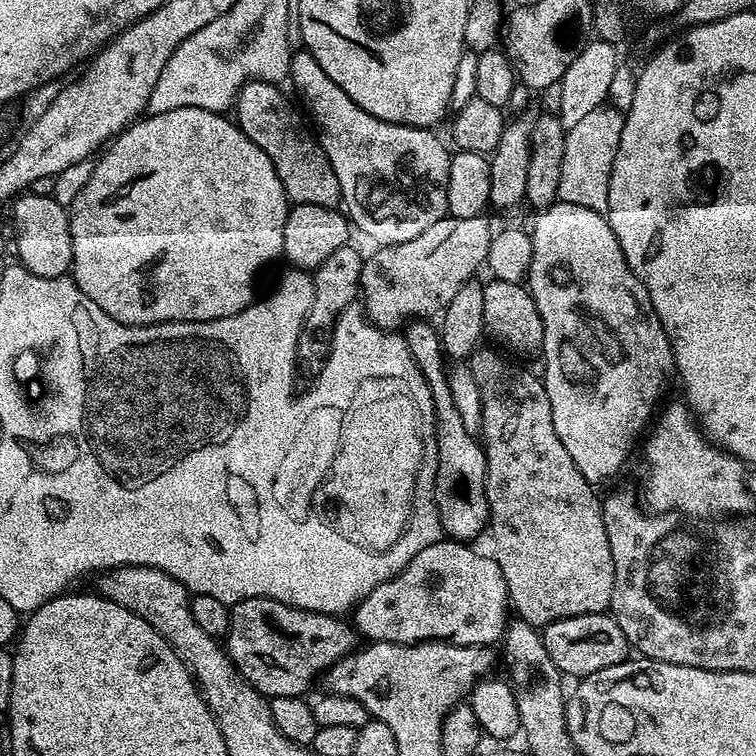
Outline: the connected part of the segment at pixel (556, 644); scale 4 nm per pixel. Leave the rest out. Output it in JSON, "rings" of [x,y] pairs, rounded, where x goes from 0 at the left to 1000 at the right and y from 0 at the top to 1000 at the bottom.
{"rings":[[[787,810],[765,812],[759,817],[743,817],[721,828],[717,840],[722,865],[728,865],[728,876],[733,876],[733,881],[738,881],[738,886],[747,896],[771,897],[791,886],[802,886],[802,881],[823,878],[833,868],[828,839],[823,839],[815,816],[808,812]]]}

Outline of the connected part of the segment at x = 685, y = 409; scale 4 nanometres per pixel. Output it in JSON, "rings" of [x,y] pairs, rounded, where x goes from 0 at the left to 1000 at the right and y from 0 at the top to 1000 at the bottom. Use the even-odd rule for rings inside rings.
{"rings":[[[898,533],[889,534],[878,546],[872,546],[873,557],[870,550],[856,573],[857,583],[856,577],[851,583],[851,665],[868,680],[911,677],[915,683],[947,683],[951,677],[992,676],[997,657],[989,652],[984,610],[966,598],[959,598],[952,589],[943,587],[923,565],[915,541],[909,533]]]}

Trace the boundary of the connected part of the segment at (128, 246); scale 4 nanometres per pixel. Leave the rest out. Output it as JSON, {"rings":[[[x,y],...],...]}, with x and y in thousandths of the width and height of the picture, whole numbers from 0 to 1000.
{"rings":[[[231,143],[224,148],[192,152],[173,163],[152,185],[136,197],[138,208],[122,218],[122,229],[108,251],[95,263],[90,292],[95,316],[94,369],[98,380],[108,384],[119,399],[135,405],[146,421],[163,429],[218,429],[231,423],[272,426],[288,421],[304,421],[325,410],[340,396],[339,364],[358,344],[370,344],[376,332],[376,300],[384,266],[376,255],[373,241],[352,204],[320,177],[317,168],[300,152],[266,143]]]}

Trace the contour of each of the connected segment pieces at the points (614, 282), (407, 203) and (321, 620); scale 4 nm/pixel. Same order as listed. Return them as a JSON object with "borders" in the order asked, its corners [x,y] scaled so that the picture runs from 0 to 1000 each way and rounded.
{"borders":[[[[734,267],[718,276],[710,286],[714,287],[701,299],[705,340],[701,345],[696,380],[710,402],[712,415],[716,417],[720,433],[717,501],[722,521],[728,526],[728,542],[733,548],[733,569],[738,573],[738,579],[743,579],[743,590],[749,590],[749,601],[754,601],[754,606],[759,606],[759,616],[765,616],[765,622],[770,622],[770,632],[784,638],[804,635],[829,611],[831,602],[835,601],[836,591],[841,587],[841,581],[844,581],[844,587],[849,573],[858,565],[860,557],[869,544],[868,533],[877,526],[878,517],[884,513],[884,501],[888,497],[890,501],[894,475],[889,467],[881,437],[860,399],[860,389],[854,384],[854,378],[849,378],[849,373],[839,362],[839,357],[833,357],[833,352],[828,347],[828,336],[823,336],[823,325],[817,325],[817,315],[807,299],[803,284],[775,272]]],[[[406,66],[393,67],[388,73],[384,106],[392,110],[403,140],[413,147],[411,163],[421,176],[423,192],[429,194],[431,209],[437,209],[437,220],[442,220],[442,230],[447,230],[447,246],[452,246],[452,270],[470,300],[472,296],[489,316],[499,317],[499,324],[507,325],[542,320],[542,315],[553,315],[558,304],[574,299],[574,294],[593,284],[590,241],[595,225],[595,196],[575,180],[571,169],[522,164],[495,156],[495,151],[484,151],[484,146],[479,146],[474,135],[468,135],[463,124],[458,124],[458,119],[452,119],[452,114],[447,114],[447,108],[442,108],[442,103],[437,103],[426,87],[421,87]]],[[[325,791],[306,800],[302,811],[300,865],[323,901],[351,923],[402,921],[417,899],[472,856],[470,829],[444,812],[378,802],[357,791]]]]}

